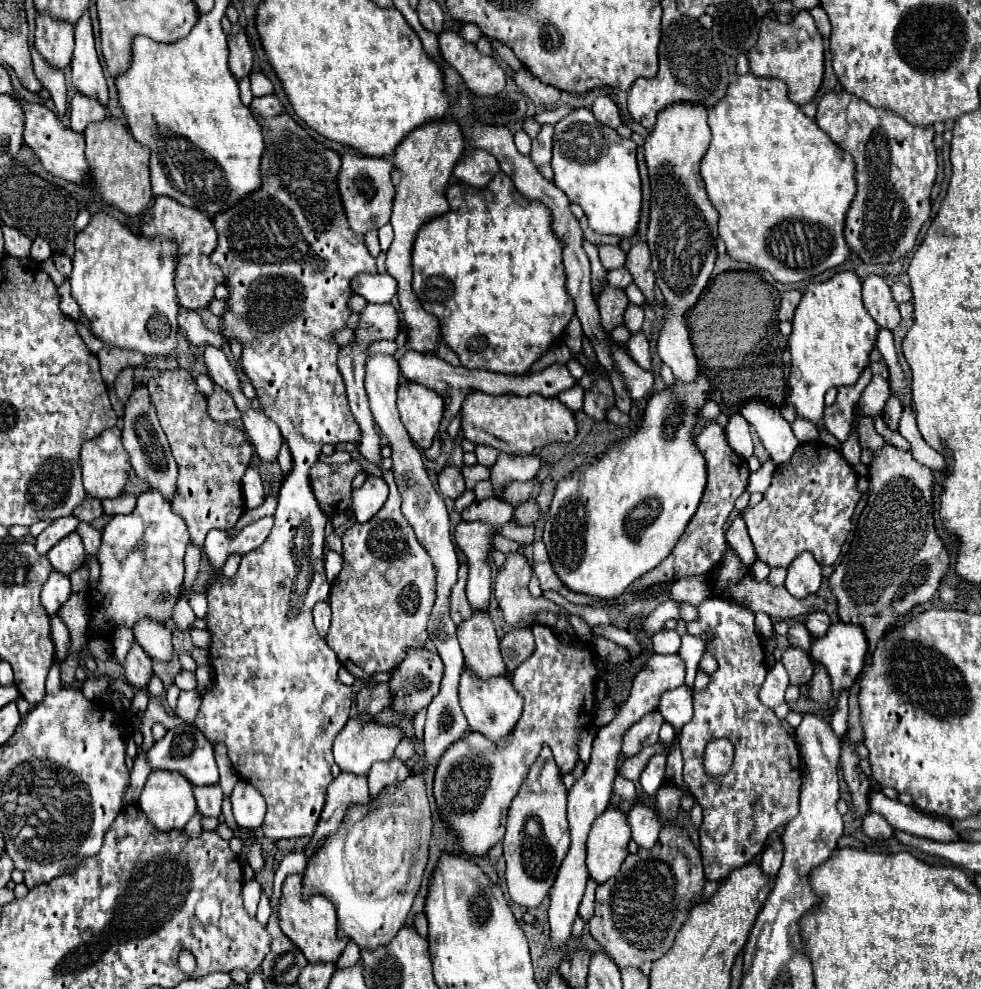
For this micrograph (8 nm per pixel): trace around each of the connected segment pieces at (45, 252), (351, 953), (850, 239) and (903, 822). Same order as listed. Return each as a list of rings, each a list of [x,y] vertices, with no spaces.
[[[36,238],[34,244],[32,244],[32,250],[30,250],[30,260],[34,262],[44,262],[52,256],[52,248],[50,244],[44,240],[44,238]]]
[[[350,940],[348,946],[346,946],[346,950],[342,952],[342,956],[338,958],[336,966],[340,966],[340,968],[344,968],[344,966],[352,966],[352,964],[356,964],[358,960],[360,960],[360,948],[356,946],[354,940]]]
[[[828,92],[818,104],[816,124],[836,146],[846,150],[856,164],[856,196],[844,222],[844,238],[850,244],[850,250],[866,264],[886,264],[906,256],[912,250],[922,224],[930,216],[930,190],[936,180],[936,148],[932,144],[934,130],[914,128],[912,124],[906,124],[906,120],[898,120],[898,116],[878,112],[848,92]]]
[[[870,790],[868,804],[870,804],[870,810],[882,814],[894,830],[914,834],[920,838],[930,838],[936,842],[958,840],[958,834],[952,830],[952,826],[946,820],[928,816],[928,814],[924,814],[912,806],[906,806],[898,800],[890,800],[882,792]]]

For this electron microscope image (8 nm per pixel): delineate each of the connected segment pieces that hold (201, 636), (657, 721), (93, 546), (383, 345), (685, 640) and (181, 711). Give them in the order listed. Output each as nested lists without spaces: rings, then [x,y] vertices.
[[[194,628],[194,630],[190,632],[190,636],[192,636],[194,646],[198,646],[198,648],[210,648],[210,646],[212,646],[212,634],[210,634],[206,628],[204,628],[204,630]]]
[[[654,712],[644,716],[638,724],[632,724],[622,738],[622,758],[636,756],[642,748],[656,744],[662,722],[664,718],[658,712]]]
[[[80,524],[78,530],[76,530],[84,542],[84,548],[88,550],[88,554],[96,556],[98,552],[98,544],[100,544],[100,538],[102,538],[102,532],[100,530],[94,530],[90,524]]]
[[[376,341],[370,345],[366,352],[368,352],[368,356],[376,356],[376,354],[388,354],[388,356],[392,356],[396,352],[396,341]]]
[[[682,636],[682,646],[680,646],[680,656],[682,656],[682,662],[684,662],[684,666],[686,666],[686,686],[690,686],[692,688],[692,684],[694,684],[694,676],[696,676],[696,672],[698,672],[698,662],[700,662],[700,658],[702,658],[702,648],[704,648],[704,644],[702,644],[702,640],[698,640],[698,638],[694,638],[694,636]]]
[[[182,692],[178,702],[176,702],[176,716],[182,718],[184,722],[192,724],[196,714],[198,714],[198,708],[200,708],[200,698],[196,692]]]

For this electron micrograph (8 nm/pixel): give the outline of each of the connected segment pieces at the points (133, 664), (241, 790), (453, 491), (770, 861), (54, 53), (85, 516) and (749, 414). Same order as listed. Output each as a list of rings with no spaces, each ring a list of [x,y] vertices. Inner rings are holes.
[[[134,642],[132,650],[126,656],[124,668],[126,668],[126,680],[134,688],[134,692],[148,688],[148,682],[154,676],[152,660],[144,654],[144,650],[136,642]]]
[[[240,780],[230,800],[232,800],[234,818],[240,828],[258,830],[262,826],[262,820],[266,814],[266,802],[262,800],[262,794],[252,784],[246,784],[246,780]]]
[[[454,466],[444,468],[444,470],[440,472],[438,482],[440,482],[442,494],[448,496],[448,498],[458,498],[458,496],[466,490],[466,486],[464,486],[464,476],[462,476],[462,472],[460,472],[458,468],[454,468]]]
[[[774,840],[764,852],[762,852],[762,872],[766,876],[776,876],[782,862],[782,842]]]
[[[46,14],[36,16],[36,36],[34,48],[38,54],[56,70],[66,70],[72,60],[74,48],[74,28],[52,20]]]
[[[86,496],[86,500],[78,508],[74,508],[74,512],[72,512],[72,516],[82,522],[92,522],[92,520],[100,518],[102,514],[104,514],[102,502],[96,498],[90,498],[90,496]]]
[[[752,399],[743,403],[739,412],[756,428],[764,448],[768,450],[776,466],[786,464],[792,458],[798,440],[792,434],[790,424],[782,418],[778,407],[762,402],[760,399]]]

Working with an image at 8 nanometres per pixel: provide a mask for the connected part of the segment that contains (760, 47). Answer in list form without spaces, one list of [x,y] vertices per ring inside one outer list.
[[[802,10],[798,12],[788,24],[780,24],[778,20],[764,18],[760,36],[756,46],[748,52],[750,70],[756,76],[764,78],[780,78],[788,86],[788,98],[802,106],[810,102],[820,88],[822,76],[824,76],[824,62],[822,62],[822,36],[812,20],[812,16]]]

